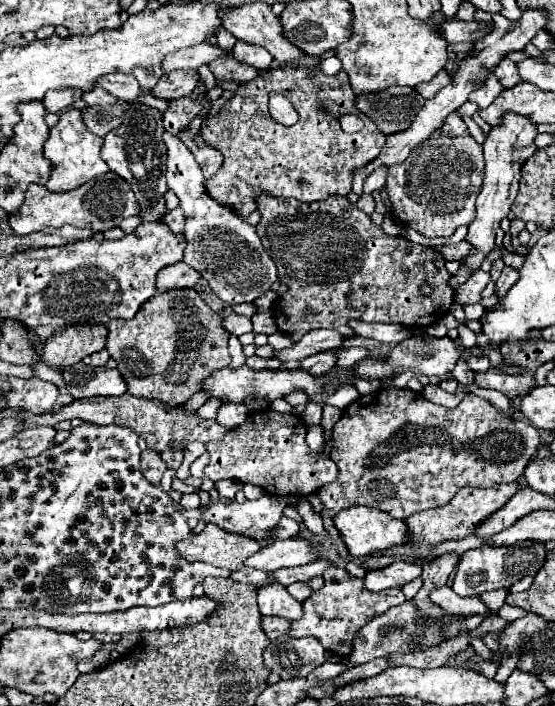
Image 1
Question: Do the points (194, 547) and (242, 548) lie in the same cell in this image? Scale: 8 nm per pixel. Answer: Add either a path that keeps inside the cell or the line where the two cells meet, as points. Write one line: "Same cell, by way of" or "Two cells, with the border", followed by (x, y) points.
Same cell, by way of (206, 556), (227, 556)

